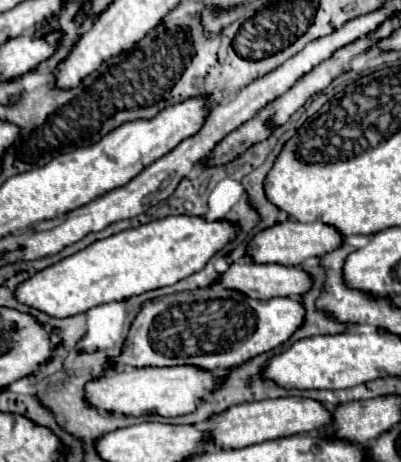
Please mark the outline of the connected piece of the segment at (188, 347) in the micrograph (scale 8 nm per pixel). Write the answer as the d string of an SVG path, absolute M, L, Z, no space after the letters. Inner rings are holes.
M221 285L181 291L147 301L135 317L117 367L171 367L197 365L209 371L233 369L285 341L303 325L305 307L293 297L269 301L251 299L245 293Z

